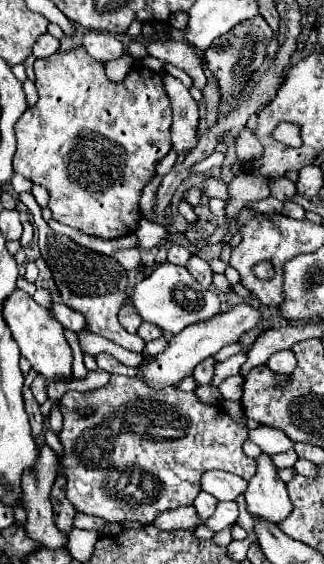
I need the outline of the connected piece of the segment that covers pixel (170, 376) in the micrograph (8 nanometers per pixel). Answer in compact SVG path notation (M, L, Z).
M241 303L241 305L235 305L227 313L219 313L211 321L205 321L205 323L199 323L199 325L189 325L189 329L183 329L181 333L171 335L171 339L169 339L163 353L159 353L151 359L143 359L141 365L137 365L137 367L127 367L123 363L119 363L109 353L99 353L95 357L95 361L97 361L99 369L103 369L107 373L117 373L117 375L127 375L127 377L141 377L149 387L163 389L167 385L179 385L185 377L189 377L193 373L195 365L205 361L207 357L215 355L221 347L237 343L239 337L243 335L243 331L253 329L259 321L261 321L261 313L257 309L253 309L251 305L247 305L247 303Z

